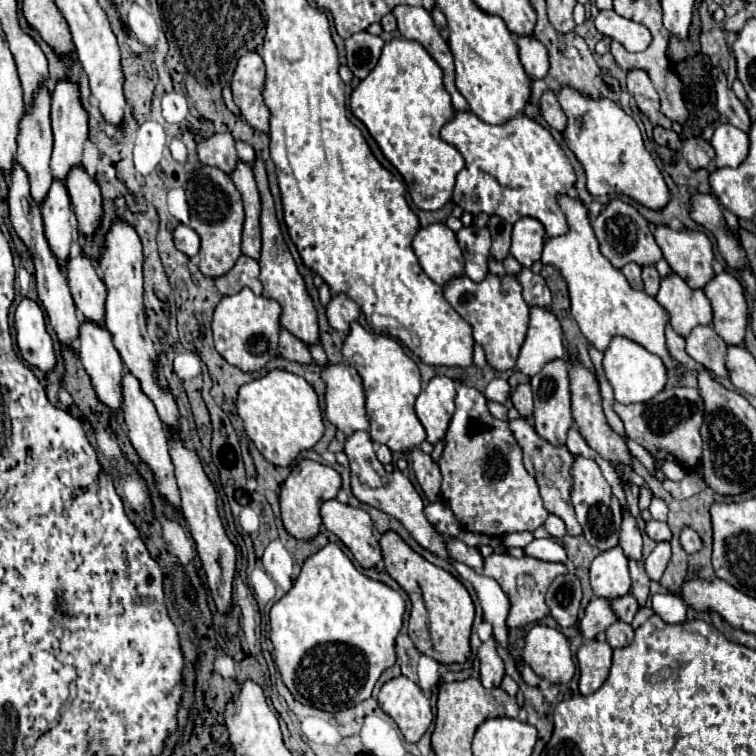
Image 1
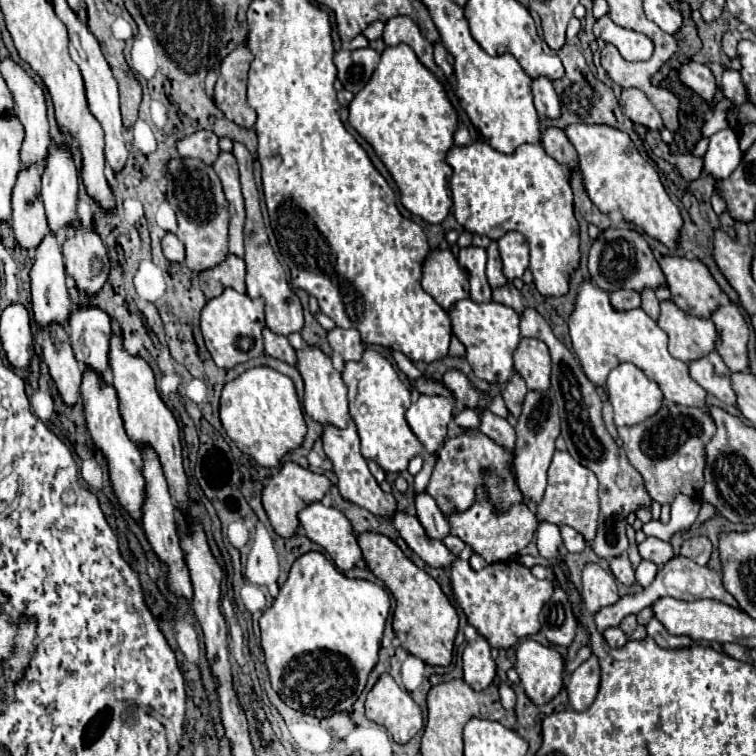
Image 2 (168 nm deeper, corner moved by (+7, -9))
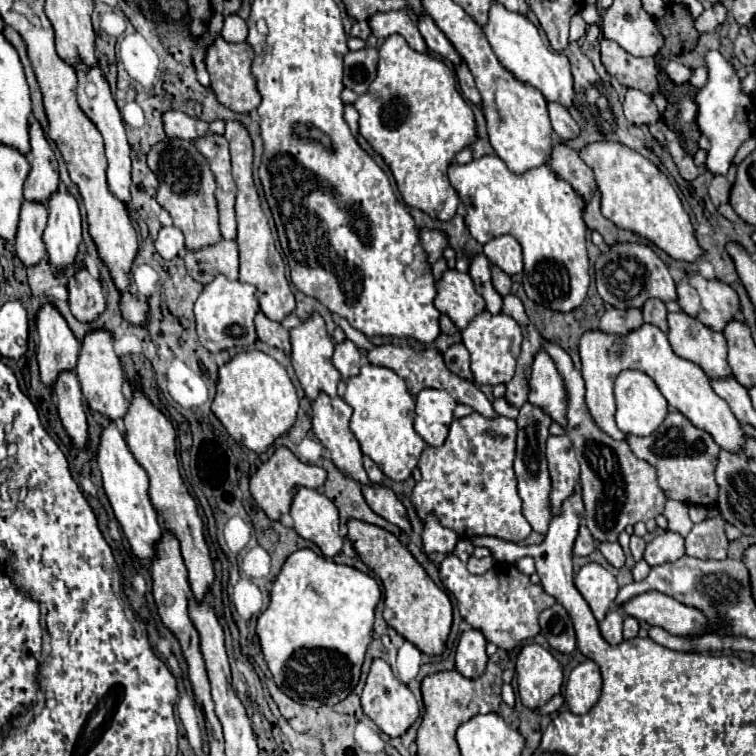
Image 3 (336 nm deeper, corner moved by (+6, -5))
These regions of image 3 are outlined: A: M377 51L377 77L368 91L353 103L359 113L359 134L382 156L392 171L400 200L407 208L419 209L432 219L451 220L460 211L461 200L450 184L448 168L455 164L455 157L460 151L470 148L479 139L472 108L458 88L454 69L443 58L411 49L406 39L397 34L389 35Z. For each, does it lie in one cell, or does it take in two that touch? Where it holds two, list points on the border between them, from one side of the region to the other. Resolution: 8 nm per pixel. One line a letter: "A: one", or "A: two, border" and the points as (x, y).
A: one

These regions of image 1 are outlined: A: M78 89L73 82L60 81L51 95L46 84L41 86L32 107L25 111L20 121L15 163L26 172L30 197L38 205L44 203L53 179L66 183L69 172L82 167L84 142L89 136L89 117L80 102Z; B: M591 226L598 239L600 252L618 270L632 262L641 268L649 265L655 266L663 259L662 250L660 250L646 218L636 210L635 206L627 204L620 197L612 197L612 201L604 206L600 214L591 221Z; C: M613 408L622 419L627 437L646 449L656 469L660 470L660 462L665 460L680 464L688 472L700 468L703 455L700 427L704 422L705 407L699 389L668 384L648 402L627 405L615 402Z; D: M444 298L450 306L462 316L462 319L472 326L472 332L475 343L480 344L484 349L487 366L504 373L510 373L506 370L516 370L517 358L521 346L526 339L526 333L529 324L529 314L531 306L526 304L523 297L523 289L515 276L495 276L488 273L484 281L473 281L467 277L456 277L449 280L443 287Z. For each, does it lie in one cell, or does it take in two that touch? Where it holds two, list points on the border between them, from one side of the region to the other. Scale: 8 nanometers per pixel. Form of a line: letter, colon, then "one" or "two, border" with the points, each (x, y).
A: two, border (51, 95), (50, 126), (52, 150), (50, 154), (50, 170), (53, 178)
B: one
C: one
D: one

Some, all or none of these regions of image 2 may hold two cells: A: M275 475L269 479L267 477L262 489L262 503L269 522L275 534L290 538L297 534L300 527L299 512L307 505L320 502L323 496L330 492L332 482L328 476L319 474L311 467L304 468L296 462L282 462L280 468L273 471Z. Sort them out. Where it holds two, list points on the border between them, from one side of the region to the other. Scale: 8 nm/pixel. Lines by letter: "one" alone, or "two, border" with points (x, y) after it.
A: one

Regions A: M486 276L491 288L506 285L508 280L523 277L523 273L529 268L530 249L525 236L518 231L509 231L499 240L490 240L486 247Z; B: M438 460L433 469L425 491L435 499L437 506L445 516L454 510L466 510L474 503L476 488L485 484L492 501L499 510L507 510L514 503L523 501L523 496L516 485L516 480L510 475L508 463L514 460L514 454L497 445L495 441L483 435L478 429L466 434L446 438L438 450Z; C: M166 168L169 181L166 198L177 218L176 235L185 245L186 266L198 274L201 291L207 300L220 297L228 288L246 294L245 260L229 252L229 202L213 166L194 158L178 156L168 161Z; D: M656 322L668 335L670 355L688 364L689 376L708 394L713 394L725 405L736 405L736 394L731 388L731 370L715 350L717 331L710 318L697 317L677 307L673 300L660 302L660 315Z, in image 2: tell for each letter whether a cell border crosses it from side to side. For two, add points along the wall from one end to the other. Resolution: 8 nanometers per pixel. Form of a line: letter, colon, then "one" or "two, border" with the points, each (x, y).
A: two, border (497, 240), (502, 272), (508, 279)
B: one
C: two, border (230, 254), (215, 266), (197, 273)
D: two, border (713, 350), (691, 360), (688, 364)

